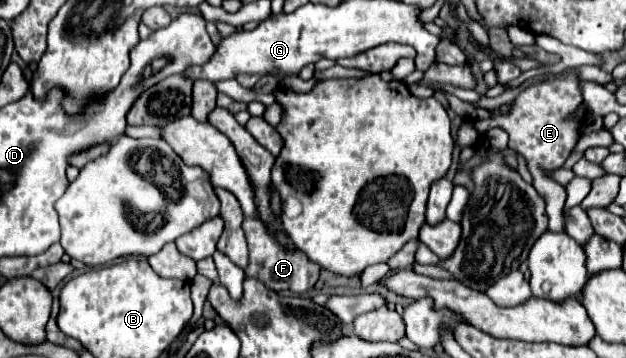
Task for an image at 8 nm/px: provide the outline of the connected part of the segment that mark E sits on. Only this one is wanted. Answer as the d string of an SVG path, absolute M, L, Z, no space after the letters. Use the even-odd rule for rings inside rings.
M571 74L565 78L555 78L555 80L547 80L541 82L537 86L531 86L527 90L523 90L517 98L515 104L511 108L511 112L507 116L499 116L499 118L487 118L487 120L477 120L477 130L479 132L487 132L495 126L507 130L509 134L509 148L517 150L519 154L525 156L527 164L529 164L529 172L533 176L533 186L535 190L543 196L546 203L546 212L549 216L549 230L551 232L565 232L565 218L563 218L563 204L566 200L566 189L553 182L551 178L545 176L547 170L555 170L561 168L563 162L567 160L567 156L571 154L573 146L579 140L579 124L577 122L569 122L567 116L571 112L575 112L575 108L583 102L581 98L581 90L579 90L579 76Z

